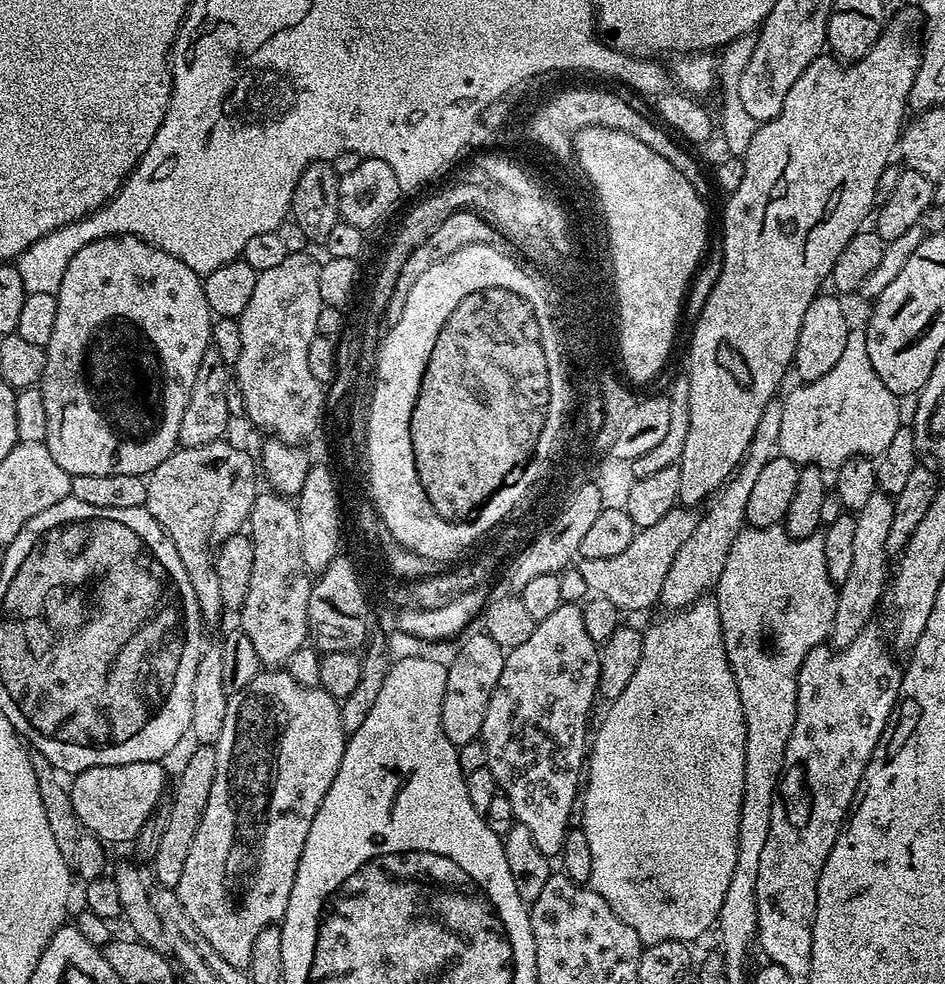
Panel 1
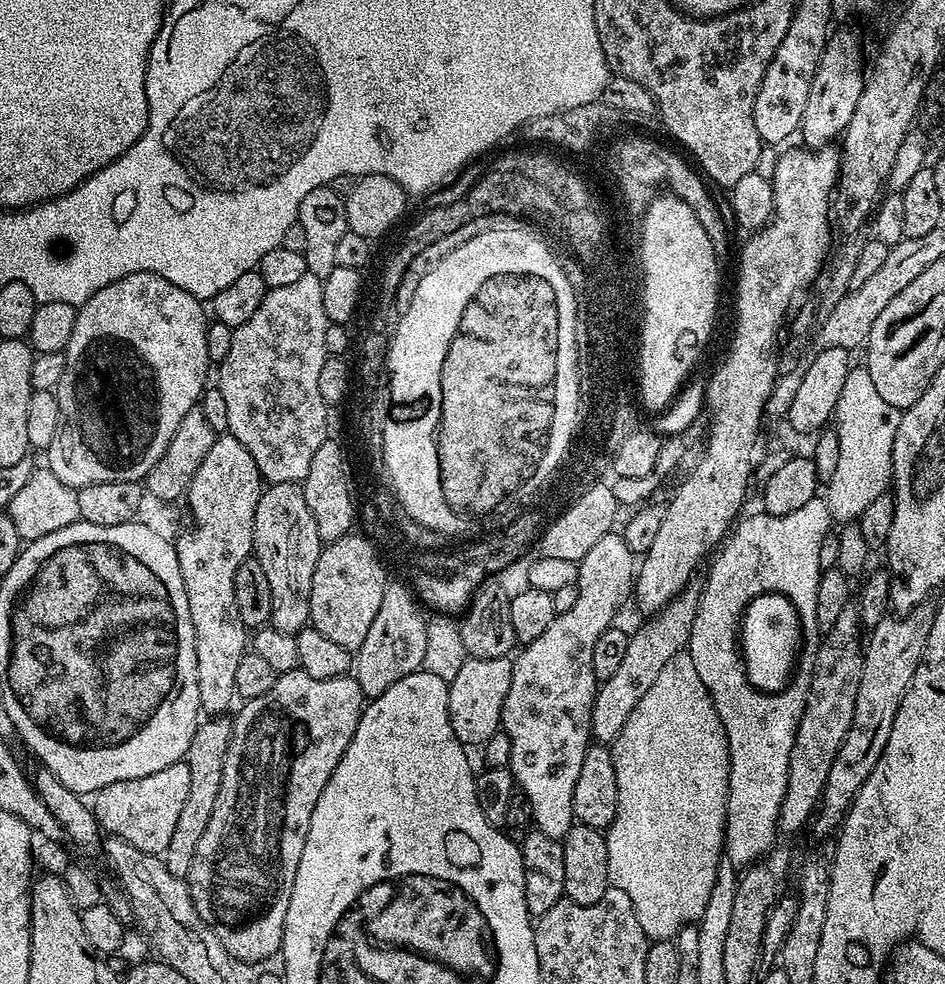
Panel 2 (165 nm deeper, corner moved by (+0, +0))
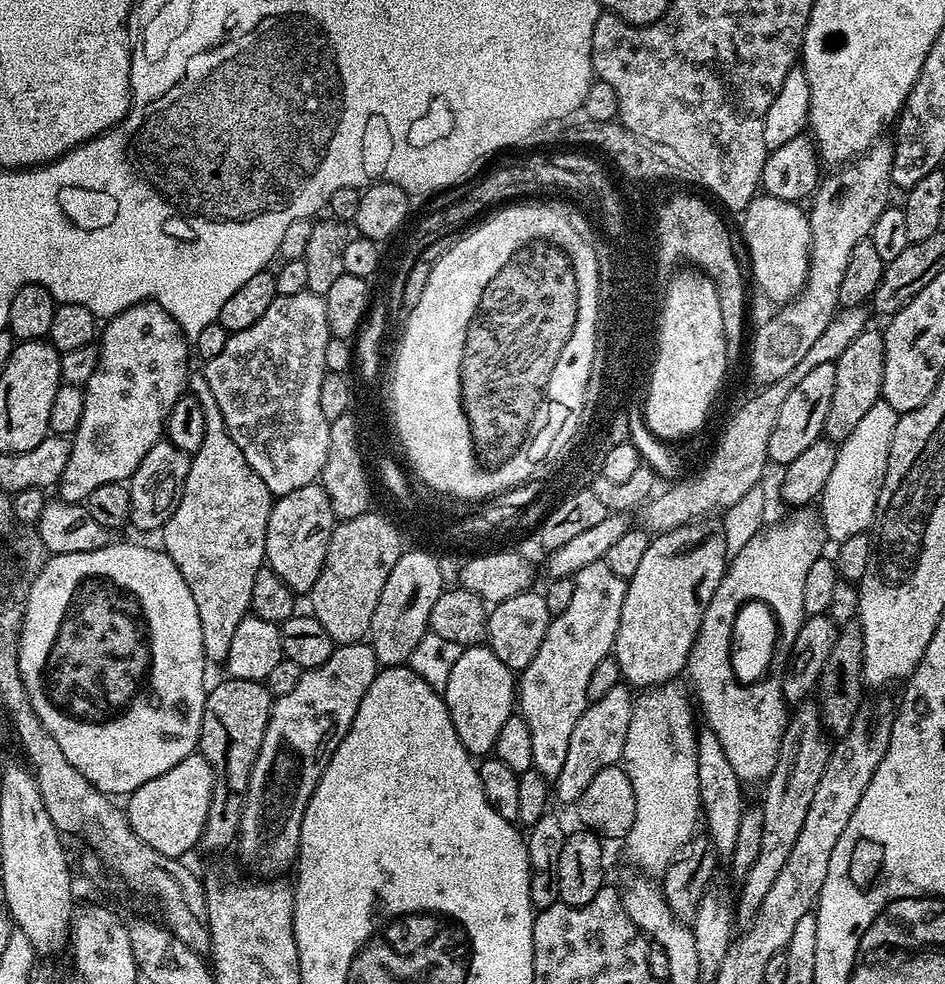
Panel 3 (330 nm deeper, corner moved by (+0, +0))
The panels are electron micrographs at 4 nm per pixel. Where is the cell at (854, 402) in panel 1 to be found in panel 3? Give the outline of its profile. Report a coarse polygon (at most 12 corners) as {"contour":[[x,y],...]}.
{"contour":[[881,398],[850,438],[818,501],[829,541],[873,527],[901,413]]}

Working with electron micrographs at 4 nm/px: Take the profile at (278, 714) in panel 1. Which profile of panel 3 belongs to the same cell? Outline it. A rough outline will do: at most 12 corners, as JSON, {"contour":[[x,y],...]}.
{"contour":[[341,644],[273,699],[240,856],[297,863],[302,818],[377,671]]}

